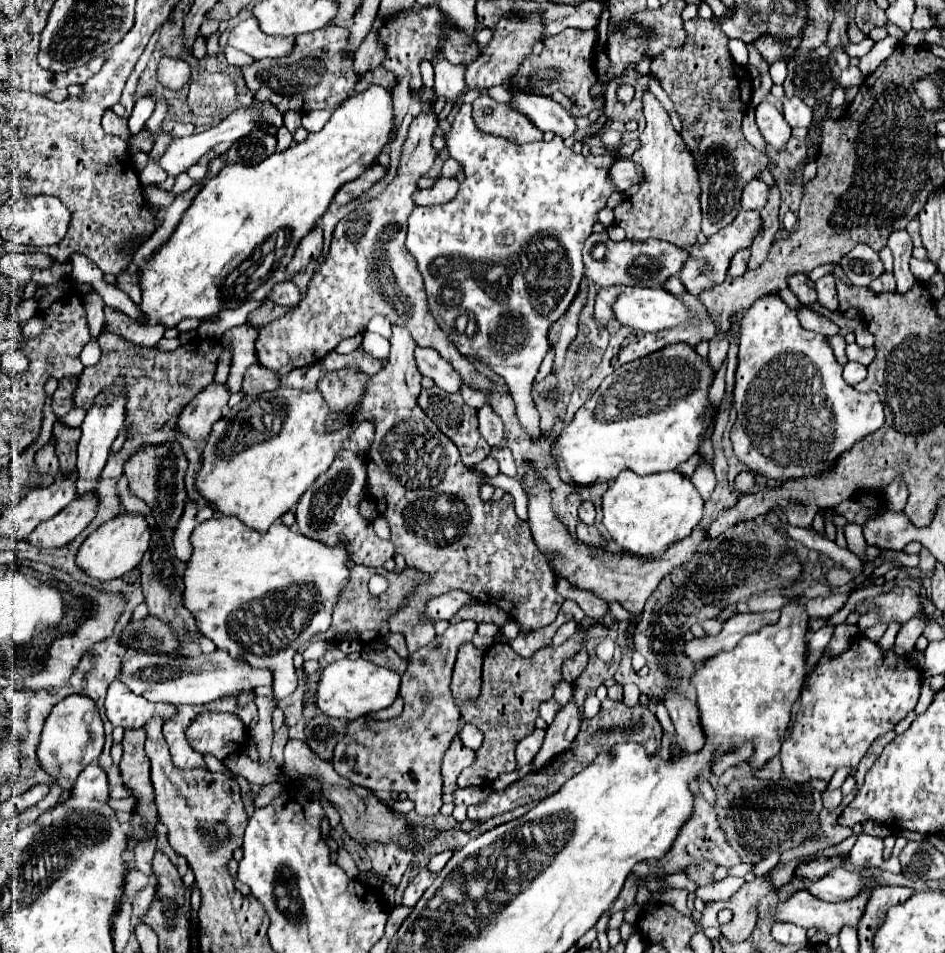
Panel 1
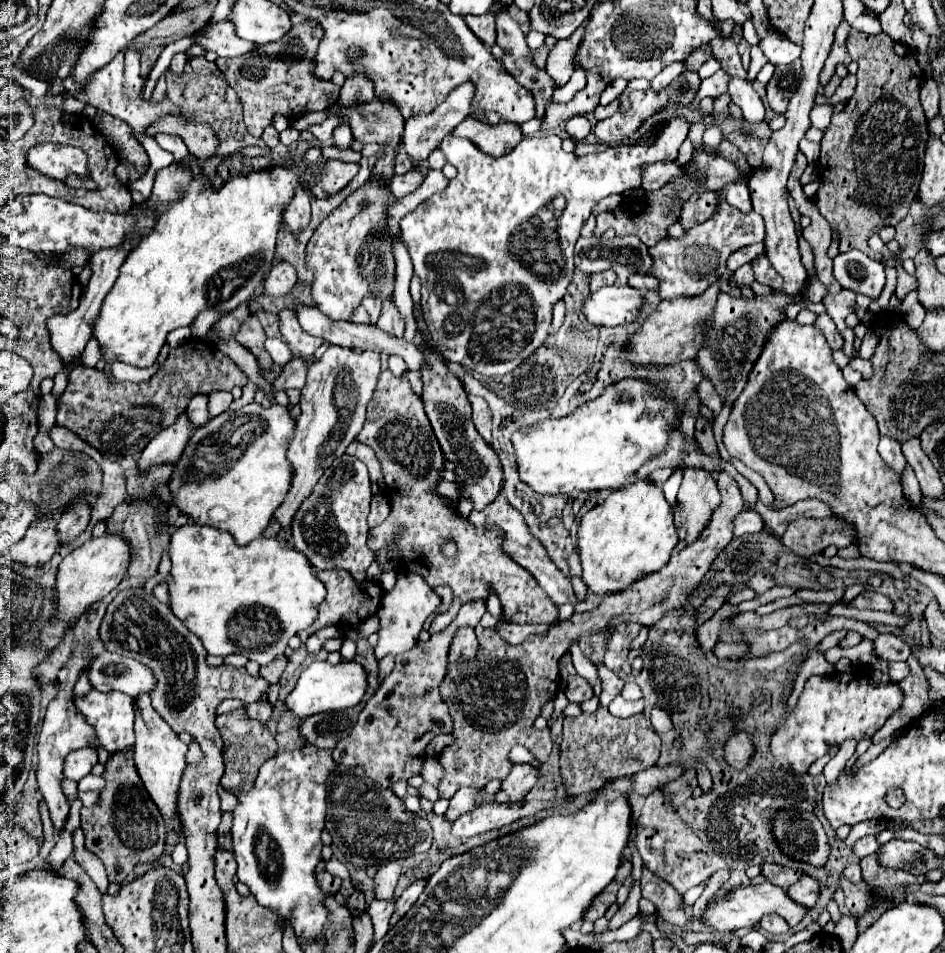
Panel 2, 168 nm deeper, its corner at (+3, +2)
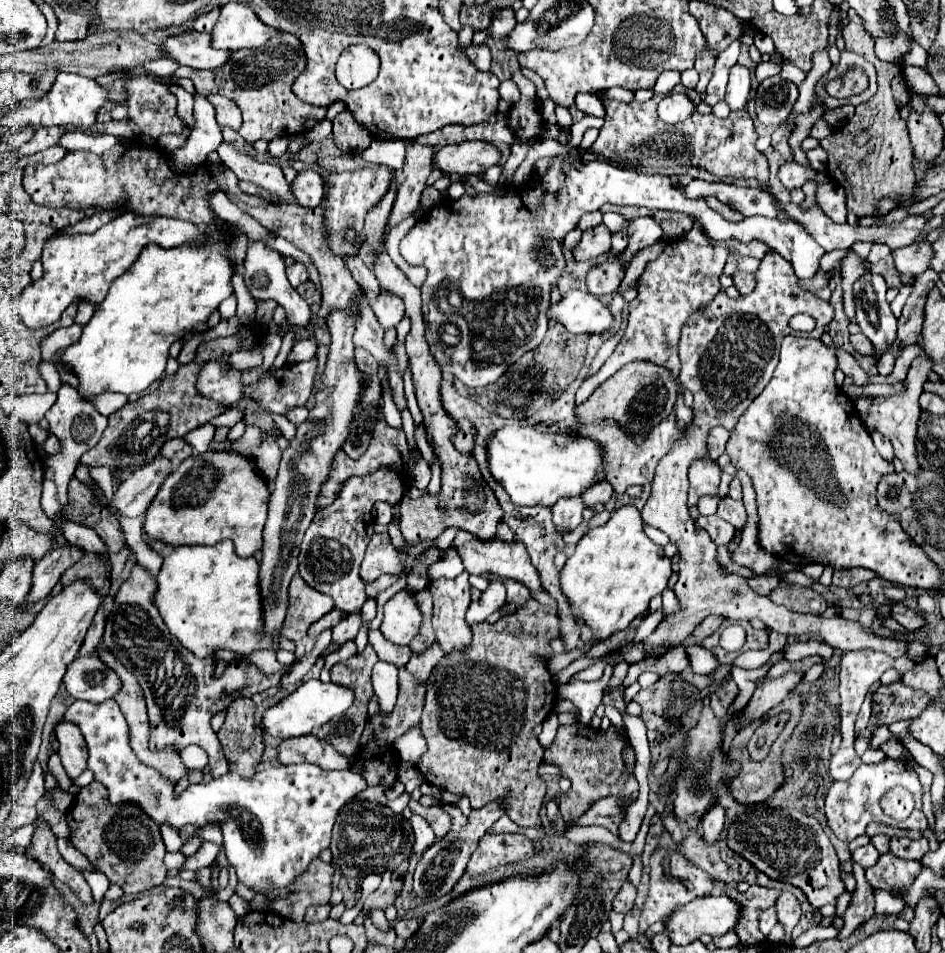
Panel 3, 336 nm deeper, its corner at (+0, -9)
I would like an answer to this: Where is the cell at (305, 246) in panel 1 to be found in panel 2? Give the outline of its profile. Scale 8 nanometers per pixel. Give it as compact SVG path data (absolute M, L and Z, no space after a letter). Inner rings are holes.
M300 189L300 191L296 193L294 201L292 201L292 203L288 205L288 209L286 209L284 219L286 219L286 225L290 227L290 231L296 233L296 235L306 229L306 225L308 225L310 219L312 219L310 195L308 195L308 191L302 191L302 189Z

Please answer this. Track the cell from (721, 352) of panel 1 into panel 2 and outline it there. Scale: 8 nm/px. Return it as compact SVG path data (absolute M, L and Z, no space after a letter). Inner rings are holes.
M708 377L702 379L700 387L698 387L698 395L700 395L700 401L710 407L714 411L714 415L718 415L718 411L722 409L722 399L720 395L716 393L716 389L712 389L712 383L708 381Z

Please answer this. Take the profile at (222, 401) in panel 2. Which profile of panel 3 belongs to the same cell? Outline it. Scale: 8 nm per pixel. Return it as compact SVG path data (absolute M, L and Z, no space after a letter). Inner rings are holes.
M205 424L205 426L199 426L199 428L191 430L185 436L185 442L189 442L189 446L193 448L195 454L203 454L203 452L207 452L207 448L211 444L213 434L215 434L215 428L211 424Z

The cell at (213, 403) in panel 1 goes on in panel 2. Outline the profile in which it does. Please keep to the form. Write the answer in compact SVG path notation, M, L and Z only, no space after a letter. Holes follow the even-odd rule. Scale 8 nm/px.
M182 413L174 425L164 429L164 433L158 433L142 451L142 457L138 459L140 467L150 467L156 463L174 463L184 453L184 447L188 445L188 437L194 433L194 423L186 413Z

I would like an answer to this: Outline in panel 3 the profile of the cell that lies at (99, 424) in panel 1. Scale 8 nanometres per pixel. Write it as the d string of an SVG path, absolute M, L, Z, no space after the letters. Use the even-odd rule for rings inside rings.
M67 546L67 548L57 548L51 554L47 554L43 560L39 560L33 568L31 592L25 604L33 606L39 600L45 600L55 588L55 584L59 582L59 576L81 558L83 558L83 552L77 546Z

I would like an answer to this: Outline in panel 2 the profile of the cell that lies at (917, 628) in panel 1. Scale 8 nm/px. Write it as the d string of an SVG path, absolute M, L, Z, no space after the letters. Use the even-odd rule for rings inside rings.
M882 633L876 637L876 655L888 663L906 661L910 653L910 647L904 641L900 641L900 637L892 637L892 633Z

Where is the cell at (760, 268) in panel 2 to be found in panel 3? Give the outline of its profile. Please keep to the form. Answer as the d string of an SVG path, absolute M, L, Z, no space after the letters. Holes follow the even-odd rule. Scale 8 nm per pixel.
M735 272L733 284L739 290L739 294L749 294L755 288L755 276L753 274L745 274L745 272Z

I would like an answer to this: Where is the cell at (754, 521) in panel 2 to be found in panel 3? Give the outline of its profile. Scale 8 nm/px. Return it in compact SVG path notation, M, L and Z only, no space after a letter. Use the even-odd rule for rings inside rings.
M699 516L695 520L695 524L699 524L699 528L703 528L717 546L729 544L729 540L735 534L735 528L731 524L727 524L725 520L721 520L719 516Z

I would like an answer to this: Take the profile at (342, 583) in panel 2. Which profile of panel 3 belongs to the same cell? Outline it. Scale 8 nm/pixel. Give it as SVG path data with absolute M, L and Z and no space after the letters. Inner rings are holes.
M295 574L289 584L289 610L281 634L297 642L307 634L313 622L317 622L331 610L333 610L331 598L321 592L315 592L301 580L299 574Z

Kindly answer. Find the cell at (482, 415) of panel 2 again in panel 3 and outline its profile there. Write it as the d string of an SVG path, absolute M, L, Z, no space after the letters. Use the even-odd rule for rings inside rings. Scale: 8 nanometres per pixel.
M459 420L457 422L457 432L453 434L453 446L461 454L469 454L473 448L473 426L469 420Z

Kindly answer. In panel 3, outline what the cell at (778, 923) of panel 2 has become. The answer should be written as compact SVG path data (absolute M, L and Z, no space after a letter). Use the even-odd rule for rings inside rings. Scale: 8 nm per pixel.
M767 908L759 914L759 930L763 934L769 934L769 930L777 924L777 916L775 916L775 908Z

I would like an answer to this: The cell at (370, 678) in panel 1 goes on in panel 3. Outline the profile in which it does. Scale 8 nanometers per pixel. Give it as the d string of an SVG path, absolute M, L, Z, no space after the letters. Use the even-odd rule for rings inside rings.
M307 680L297 690L293 690L289 696L285 696L275 706L267 708L261 718L261 728L265 734L277 736L281 740L305 736L315 732L321 724L329 722L331 718L343 714L353 704L353 692L345 686L337 686L333 682L321 682L321 680Z

